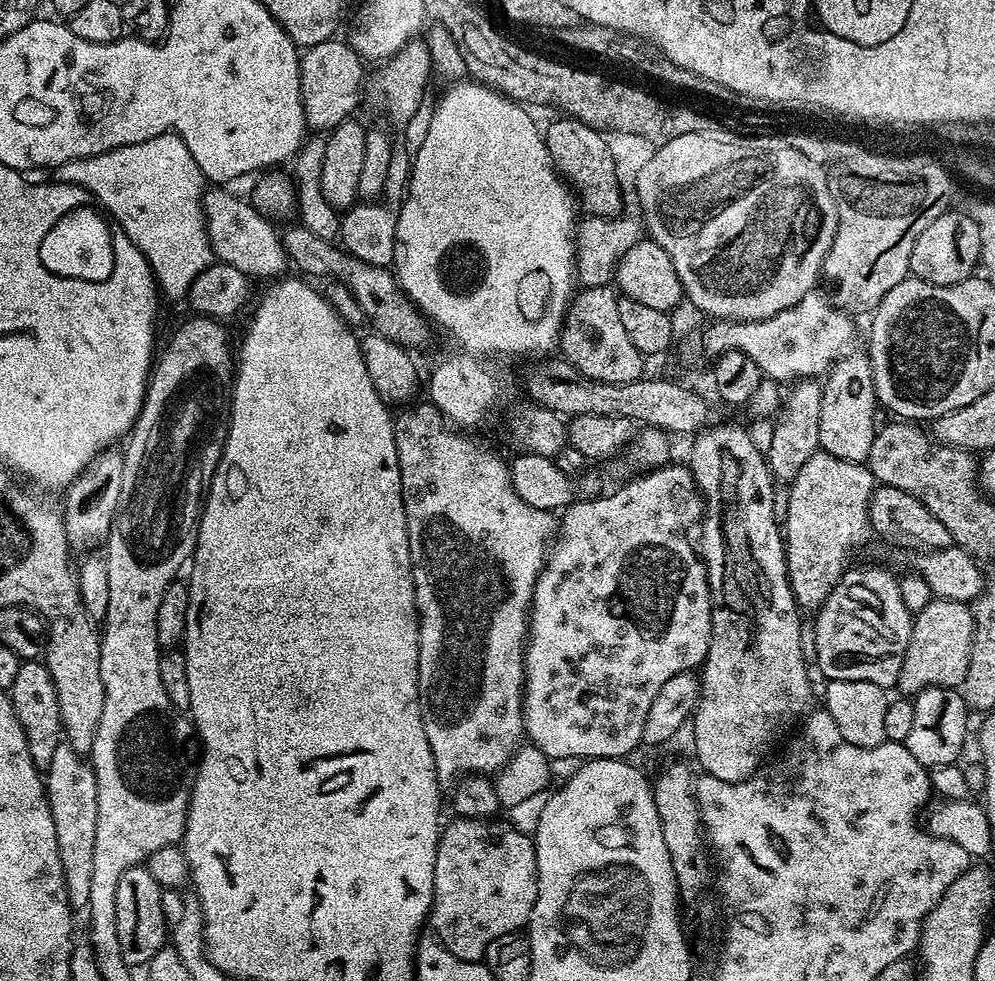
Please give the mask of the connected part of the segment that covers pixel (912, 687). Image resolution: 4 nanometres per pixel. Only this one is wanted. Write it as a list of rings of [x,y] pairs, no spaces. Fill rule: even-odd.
[[[934,598],[926,610],[915,613],[912,633],[906,636],[904,661],[900,677],[896,683],[905,697],[914,698],[927,688],[959,689],[966,678],[970,666],[972,635],[976,627],[967,603],[959,600]]]

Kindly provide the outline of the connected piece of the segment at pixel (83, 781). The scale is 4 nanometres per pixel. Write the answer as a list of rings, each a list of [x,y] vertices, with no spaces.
[[[66,742],[58,744],[45,775],[45,792],[58,837],[64,888],[71,907],[87,907],[94,866],[94,839],[98,820],[97,776],[91,763]]]

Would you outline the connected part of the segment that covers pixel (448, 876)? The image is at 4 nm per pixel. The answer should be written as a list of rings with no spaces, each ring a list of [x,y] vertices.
[[[456,818],[456,821],[453,824],[445,823],[443,825],[439,841],[436,845],[436,865],[434,866],[434,886],[432,887],[432,911],[430,913],[430,924],[433,924],[436,927],[435,935],[438,937],[441,944],[444,945],[446,950],[450,952],[450,954],[454,954],[455,958],[460,958],[464,960],[470,961],[483,961],[484,955],[486,954],[486,950],[490,946],[490,942],[494,942],[494,938],[502,938],[502,934],[510,934],[511,932],[519,932],[521,929],[525,927],[528,923],[528,919],[530,918],[530,914],[534,910],[534,902],[538,898],[538,862],[536,861],[536,845],[534,843],[533,837],[531,835],[528,836],[524,832],[519,832],[516,828],[511,828],[508,824],[492,824],[496,822],[489,822],[484,818]]]

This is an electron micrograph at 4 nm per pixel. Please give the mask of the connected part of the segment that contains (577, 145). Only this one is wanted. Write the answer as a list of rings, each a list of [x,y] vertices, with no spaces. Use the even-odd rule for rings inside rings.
[[[561,116],[552,121],[547,130],[544,130],[545,137],[545,151],[548,151],[552,156],[553,167],[555,171],[569,183],[574,182],[578,193],[578,198],[581,207],[583,206],[589,211],[587,212],[592,216],[602,216],[605,218],[611,218],[617,215],[621,211],[622,196],[620,194],[620,177],[616,172],[615,161],[613,160],[613,154],[611,154],[609,141],[605,138],[605,135],[594,128],[588,126],[586,123],[571,117]]]

